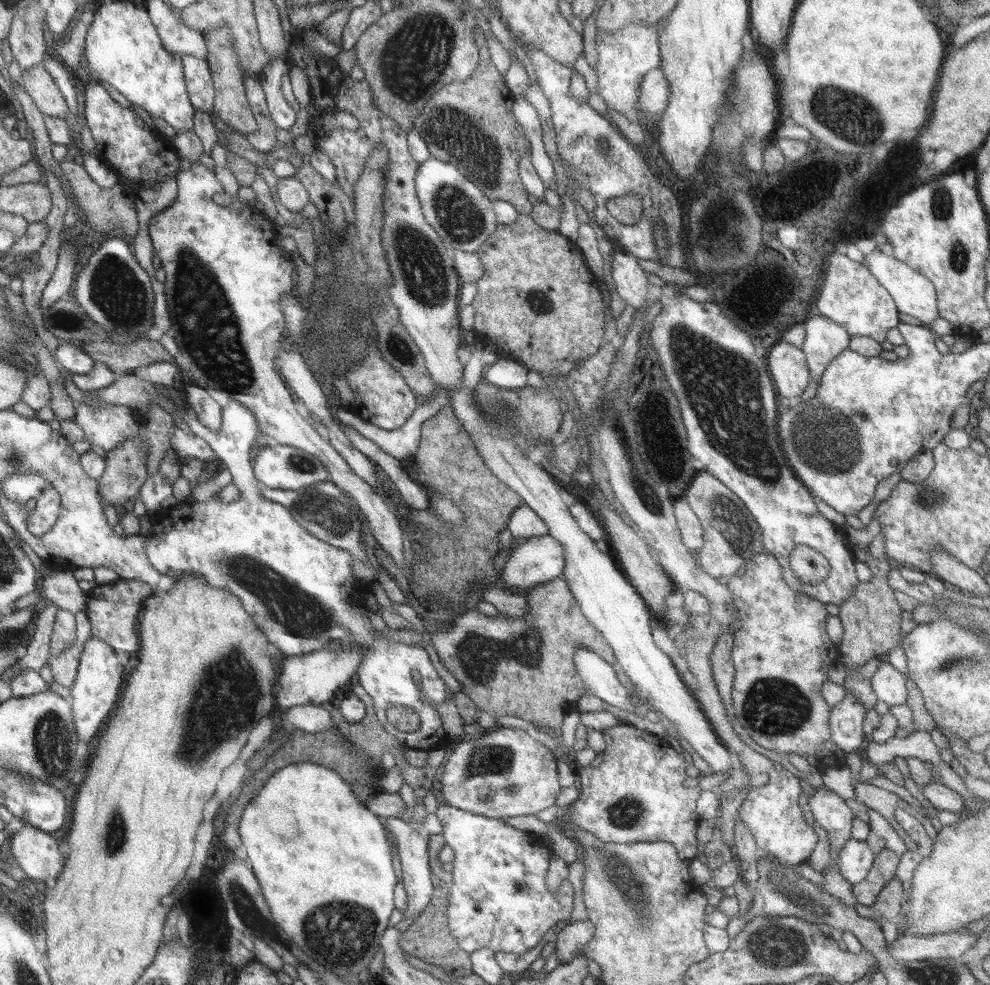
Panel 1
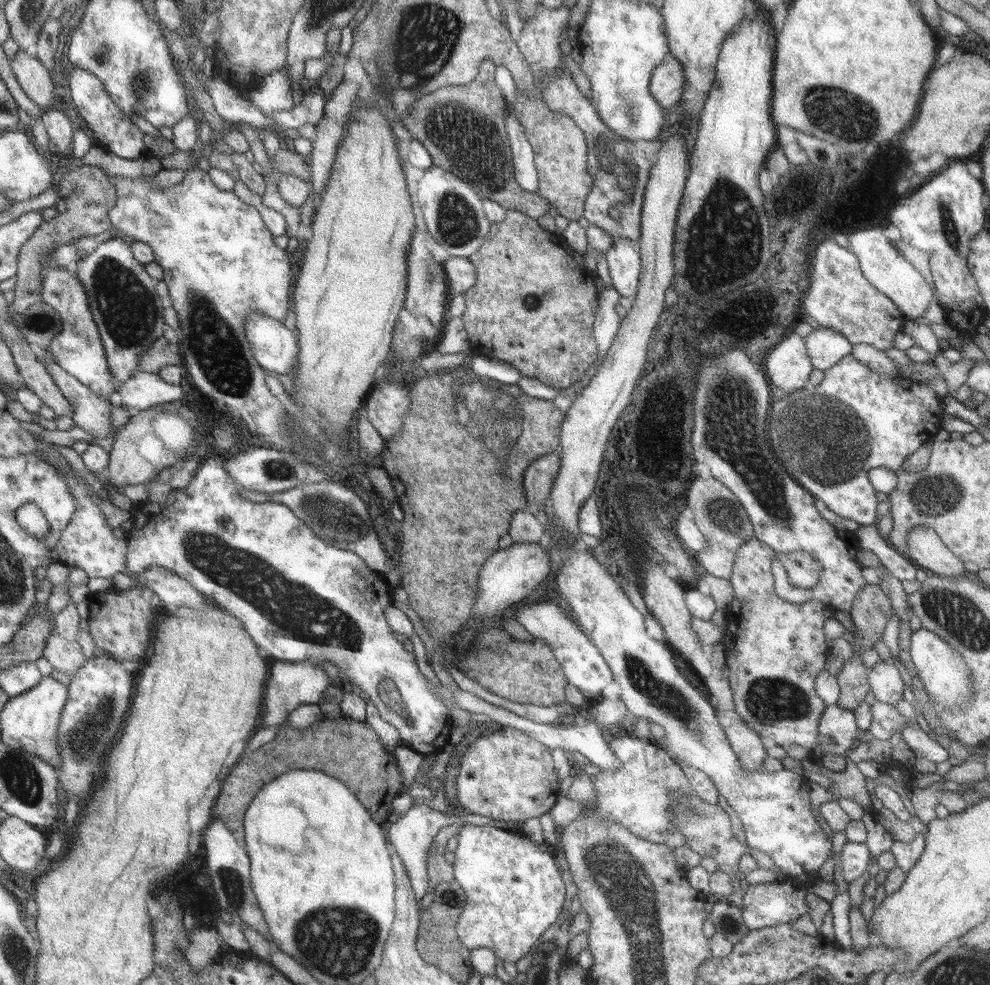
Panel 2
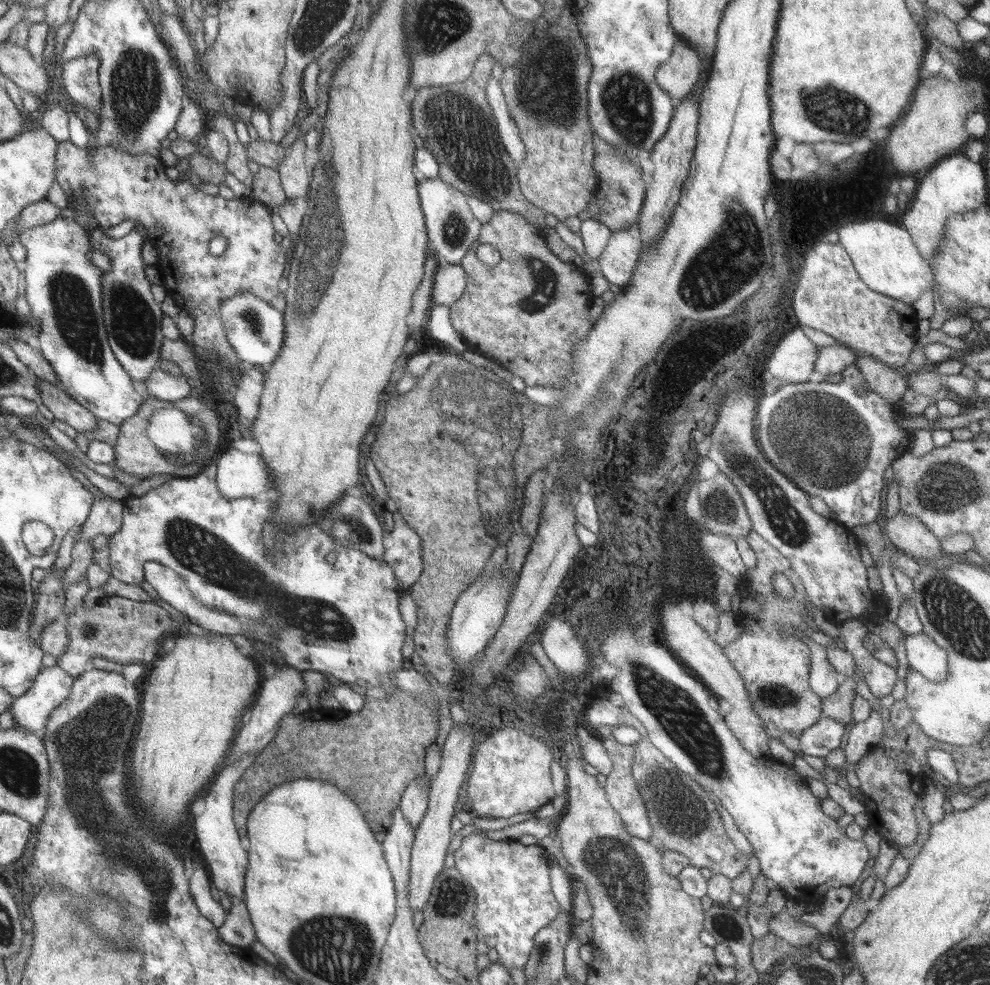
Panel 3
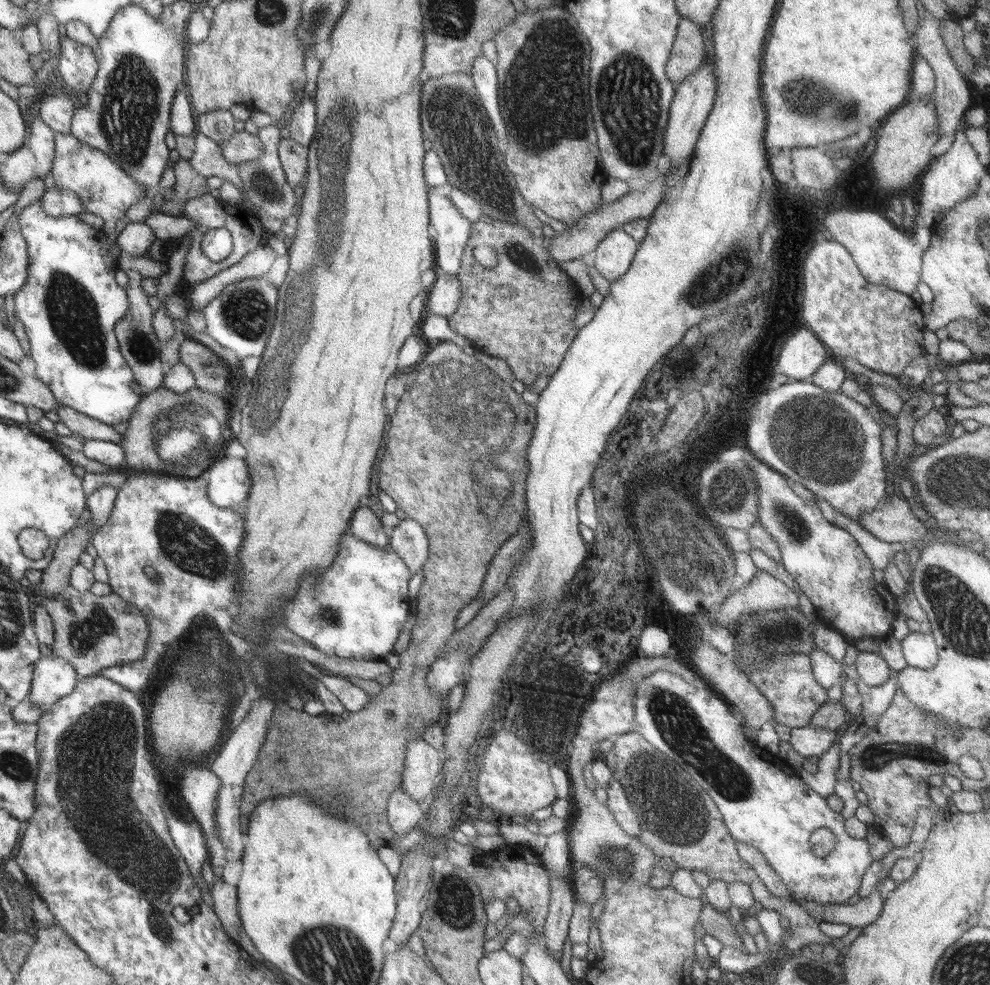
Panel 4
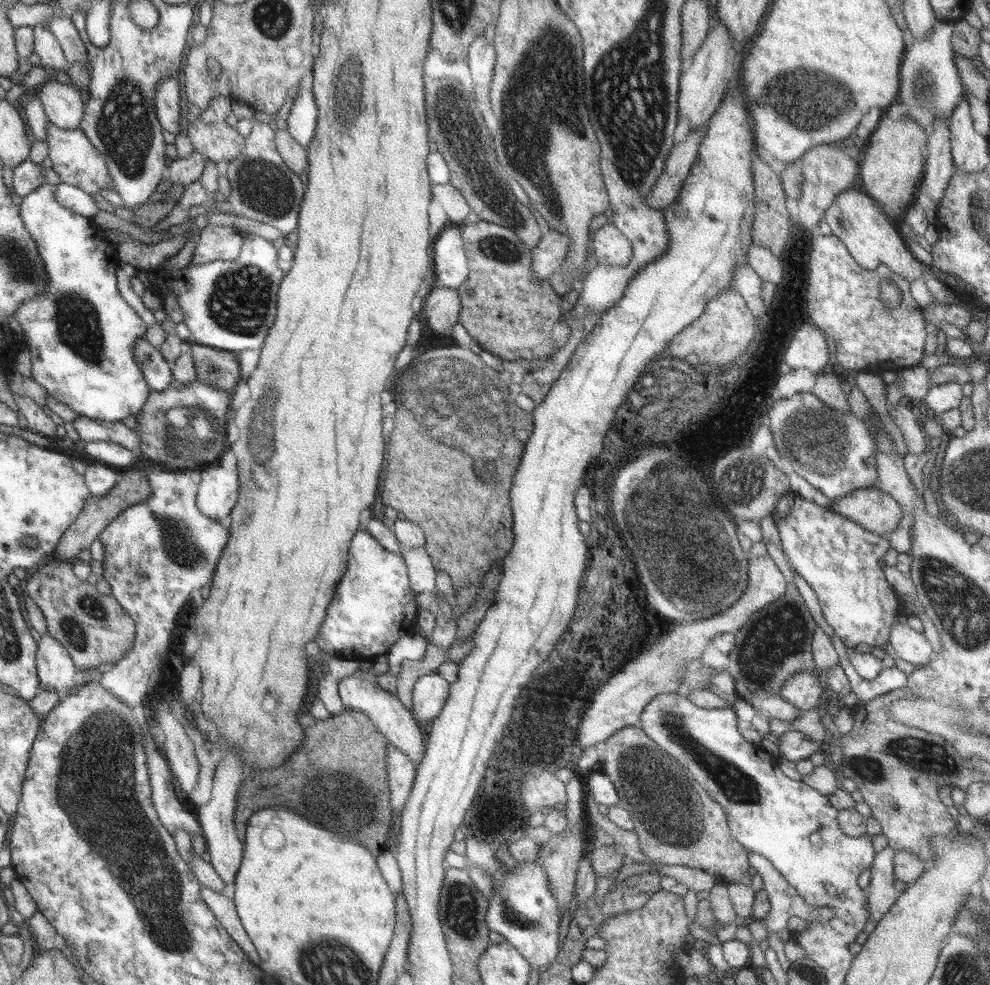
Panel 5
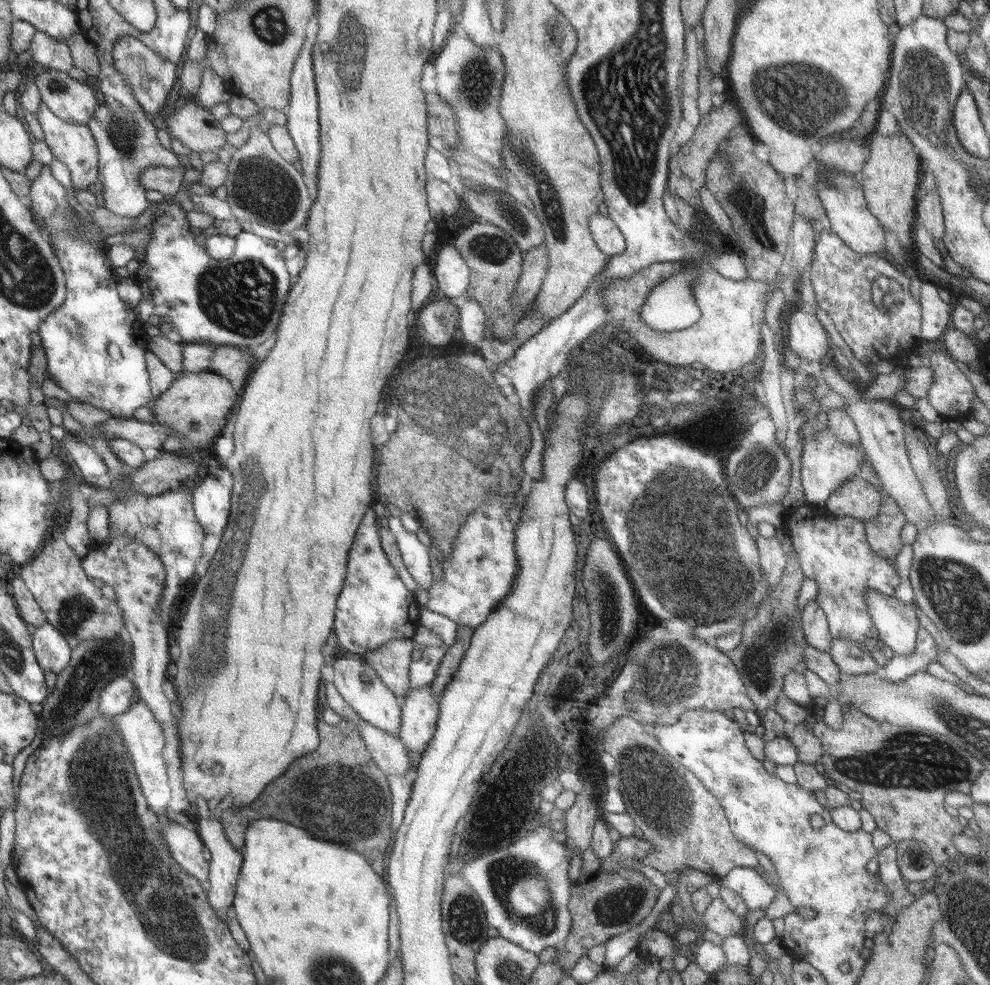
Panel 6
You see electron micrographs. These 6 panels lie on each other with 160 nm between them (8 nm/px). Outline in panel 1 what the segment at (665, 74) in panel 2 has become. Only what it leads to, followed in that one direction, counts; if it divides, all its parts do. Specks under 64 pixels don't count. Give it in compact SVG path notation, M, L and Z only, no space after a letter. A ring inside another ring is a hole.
M661 67L648 71L639 86L638 109L646 114L660 114L668 107L671 88Z

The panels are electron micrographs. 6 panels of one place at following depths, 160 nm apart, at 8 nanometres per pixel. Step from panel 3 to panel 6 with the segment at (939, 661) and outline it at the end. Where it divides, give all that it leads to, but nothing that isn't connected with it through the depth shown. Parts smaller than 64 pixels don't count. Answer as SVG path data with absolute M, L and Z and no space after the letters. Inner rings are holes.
M866 591L865 594L868 612L879 632L879 640L885 642L888 648L893 650L894 655L908 656L915 650L917 643L917 630L920 626L916 617L913 603L902 603L893 596L885 596L878 591Z

